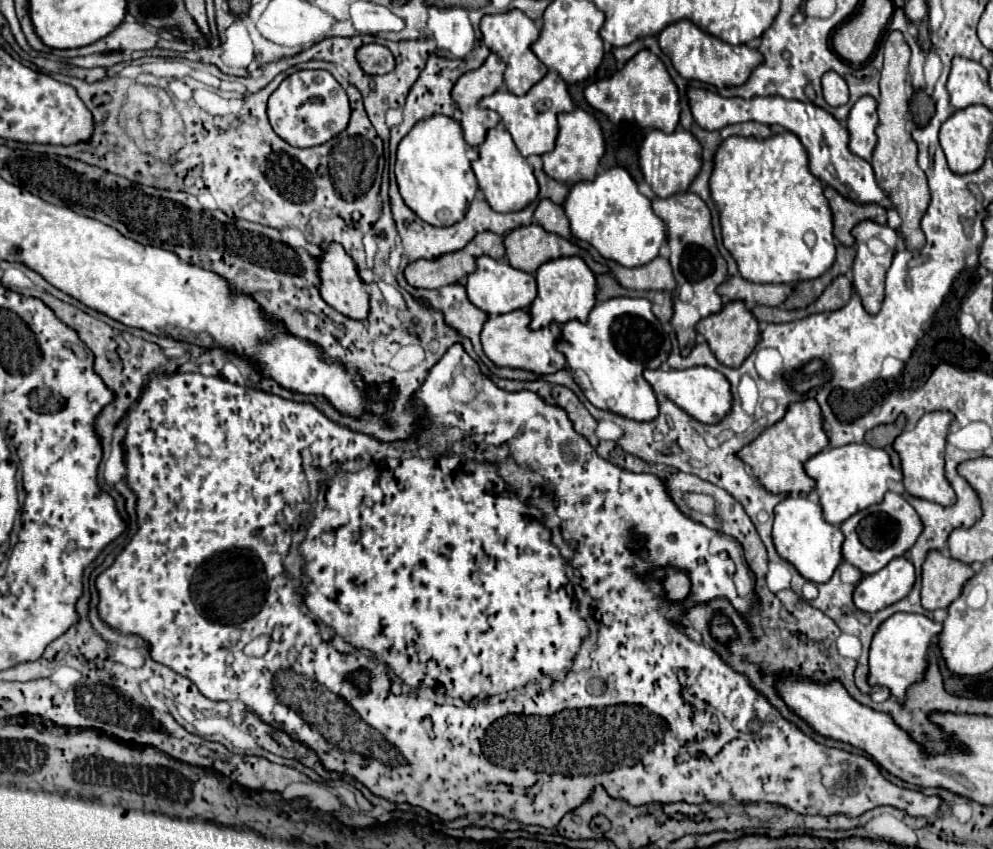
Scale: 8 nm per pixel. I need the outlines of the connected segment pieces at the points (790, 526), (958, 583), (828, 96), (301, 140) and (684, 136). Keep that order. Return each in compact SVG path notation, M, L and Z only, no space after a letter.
M787 496L775 506L773 544L783 560L793 564L805 580L815 584L829 582L837 566L843 562L843 554L841 554L843 532L839 530L839 526L825 522L821 506L811 502L807 496L797 496L797 498Z
M929 552L923 564L921 606L931 612L937 608L947 608L955 598L961 596L965 582L973 574L973 568L967 564L943 556L941 552Z
M827 72L823 76L823 98L829 106L843 106L849 100L849 90L845 80L835 74L835 72Z
M299 70L285 78L271 94L267 114L279 138L297 148L311 148L325 144L347 128L349 100L341 84L327 70Z
M653 130L643 140L643 148L639 148L639 164L645 176L645 182L659 198L669 198L673 194L687 192L689 184L701 170L701 144L687 130L675 130L671 134L663 130Z

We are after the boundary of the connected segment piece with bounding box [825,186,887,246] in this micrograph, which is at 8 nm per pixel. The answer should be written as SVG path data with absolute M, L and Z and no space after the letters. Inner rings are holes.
M825 186L825 196L829 200L831 212L833 212L833 236L843 246L853 246L855 238L851 236L851 230L855 224L863 220L873 220L877 224L887 224L887 212L879 204L853 204L851 200L843 198L837 190L831 186Z

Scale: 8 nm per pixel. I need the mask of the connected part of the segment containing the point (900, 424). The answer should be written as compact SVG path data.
M899 416L893 424L887 424L887 426L875 426L873 430L869 430L865 434L865 442L873 448L881 448L885 450L889 456L891 456L891 464L895 468L901 468L901 462L899 462L899 454L893 450L893 440L905 430L905 422L907 418L905 416Z

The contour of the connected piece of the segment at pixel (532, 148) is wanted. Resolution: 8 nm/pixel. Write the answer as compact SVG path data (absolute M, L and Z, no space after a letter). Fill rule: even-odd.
M549 70L547 76L541 82L537 82L525 96L515 96L511 92L495 92L483 98L481 106L491 108L501 116L501 122L505 124L505 128L513 136L515 146L525 158L531 154L551 152L557 138L557 116L561 112L573 112L573 102L567 92L567 86L555 70Z

